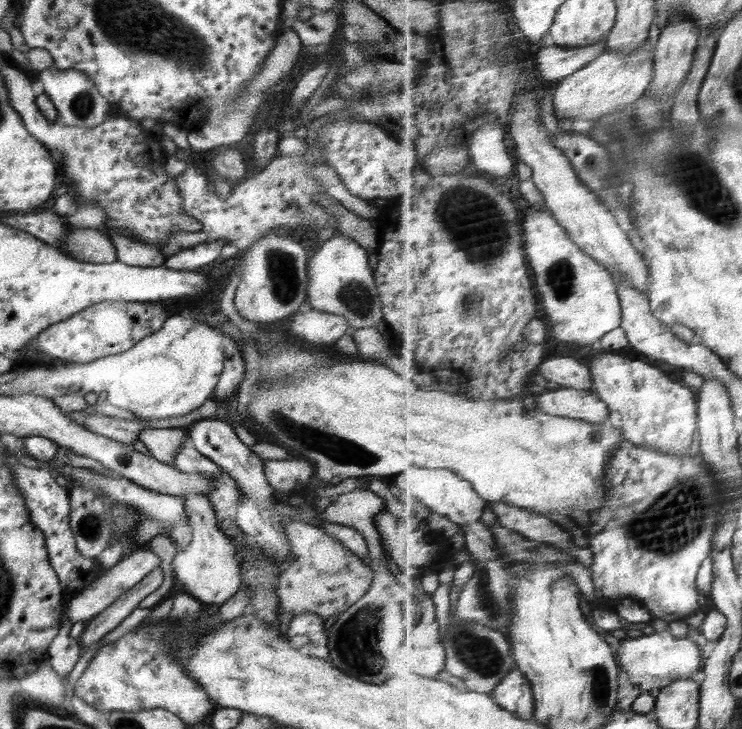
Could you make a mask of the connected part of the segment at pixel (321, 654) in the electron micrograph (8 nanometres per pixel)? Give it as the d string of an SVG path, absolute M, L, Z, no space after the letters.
M311 612L295 614L290 620L285 636L300 653L330 660L326 620L320 615Z

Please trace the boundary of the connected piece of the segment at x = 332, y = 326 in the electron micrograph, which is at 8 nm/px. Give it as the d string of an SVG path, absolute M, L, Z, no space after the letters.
M310 308L298 310L290 324L294 334L312 347L335 345L349 328L344 316Z

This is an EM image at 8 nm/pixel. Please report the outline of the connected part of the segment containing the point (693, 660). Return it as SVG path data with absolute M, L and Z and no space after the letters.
M670 630L658 631L638 638L625 637L622 646L616 652L620 666L628 674L632 684L639 685L644 692L664 689L680 679L697 678L705 668L707 658L702 653L703 648L698 642L672 636Z

